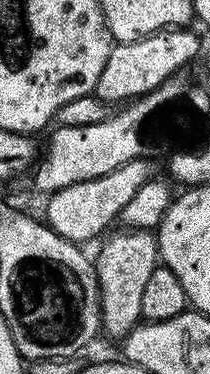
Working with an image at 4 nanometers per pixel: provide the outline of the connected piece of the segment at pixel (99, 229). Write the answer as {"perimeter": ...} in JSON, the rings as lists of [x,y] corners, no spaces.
{"perimeter":[[[140,158],[130,160],[128,164],[101,178],[65,186],[46,197],[45,222],[61,238],[72,240],[74,244],[80,246],[86,245],[86,240],[91,240],[94,236],[99,235],[102,237],[112,227],[110,224],[114,225],[118,221],[121,210],[125,210],[125,205],[132,200],[133,194],[137,194],[137,190],[141,190],[144,182],[152,179],[152,176],[150,162],[147,161],[147,158]]]}

